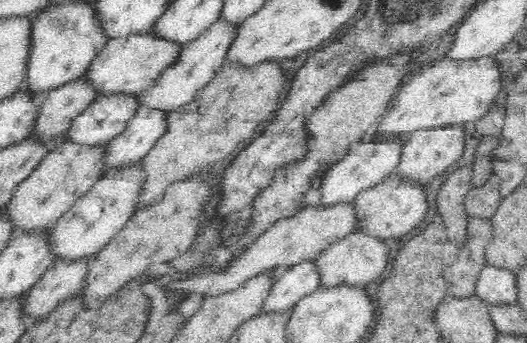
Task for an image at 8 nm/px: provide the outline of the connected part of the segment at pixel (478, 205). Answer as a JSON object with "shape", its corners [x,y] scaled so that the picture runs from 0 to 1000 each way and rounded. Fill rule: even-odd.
{"shape":[[[941,510],[930,513],[915,542],[882,560],[880,615],[888,630],[911,630],[930,641],[953,583],[949,569],[949,525]]]}

